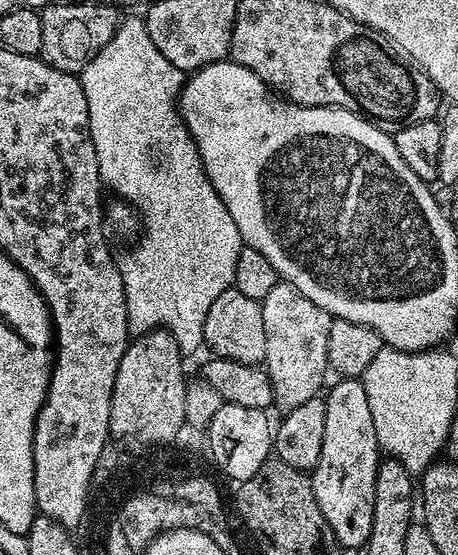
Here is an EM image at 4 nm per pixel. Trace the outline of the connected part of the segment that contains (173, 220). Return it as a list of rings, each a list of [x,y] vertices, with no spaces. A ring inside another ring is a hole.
[[[123,17],[118,24],[118,30],[100,48],[100,52],[91,58],[90,63],[84,67],[80,75],[84,96],[88,100],[88,120],[90,121],[90,135],[92,144],[96,148],[96,160],[98,161],[98,171],[102,177],[102,185],[107,191],[115,190],[117,197],[126,205],[133,208],[135,214],[140,216],[140,231],[142,230],[142,239],[127,252],[118,262],[118,271],[122,273],[124,280],[124,300],[128,308],[128,328],[131,335],[147,334],[149,330],[166,330],[173,336],[178,345],[178,351],[184,356],[194,354],[198,349],[204,346],[204,320],[208,320],[208,308],[220,296],[220,292],[231,289],[234,285],[236,276],[236,256],[240,256],[243,248],[242,237],[236,228],[236,220],[232,220],[232,215],[228,213],[228,208],[224,208],[224,200],[212,188],[208,180],[206,170],[202,167],[202,157],[198,151],[198,146],[194,143],[194,138],[188,132],[186,123],[182,120],[182,115],[178,109],[178,97],[182,93],[184,85],[184,72],[176,68],[176,64],[168,64],[164,60],[160,48],[152,44],[152,36],[148,36],[148,28],[141,17],[126,18]]]

